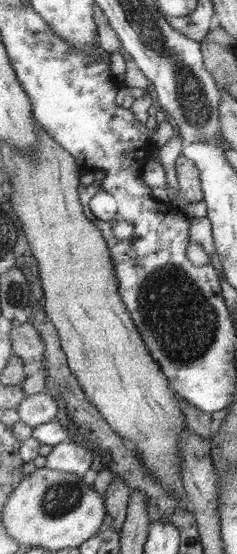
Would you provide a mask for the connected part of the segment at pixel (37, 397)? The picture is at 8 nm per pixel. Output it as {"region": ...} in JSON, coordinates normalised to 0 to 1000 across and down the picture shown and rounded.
{"region":[[[152,709],[101,720],[72,736],[84,765],[127,773],[219,762],[249,745],[253,736],[219,715],[194,709]]]}

